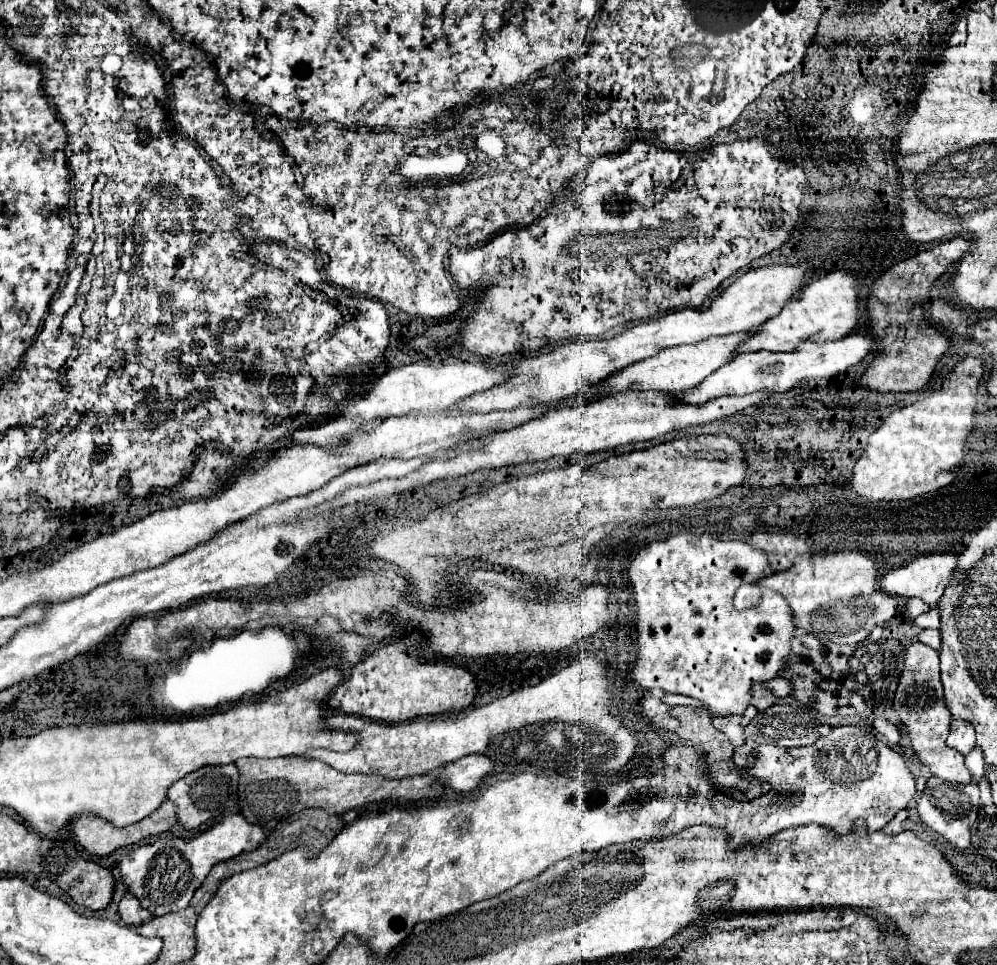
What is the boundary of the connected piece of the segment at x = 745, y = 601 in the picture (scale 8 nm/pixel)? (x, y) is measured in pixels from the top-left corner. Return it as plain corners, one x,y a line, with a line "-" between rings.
740,586
734,596
734,606
738,610
750,608
754,602
758,602
758,588
756,586

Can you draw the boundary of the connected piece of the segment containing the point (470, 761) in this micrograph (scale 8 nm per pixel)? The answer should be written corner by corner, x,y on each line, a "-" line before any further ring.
470,754
440,768
440,780
454,792
470,792
494,768
494,762
484,754

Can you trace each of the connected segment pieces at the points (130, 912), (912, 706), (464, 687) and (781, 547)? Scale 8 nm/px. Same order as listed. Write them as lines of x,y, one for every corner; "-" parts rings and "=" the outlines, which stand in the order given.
128,892
122,900
120,900
120,906
118,906
118,912
120,912
120,918
128,924
128,926
138,926
142,922
146,922
152,914
140,906
140,902
=
912,642
906,650
904,672
900,676
900,684
894,696
894,710
900,714
900,720
906,724
908,734
912,738
912,748
918,754
920,762
930,766
932,774
946,780
946,782
960,782
970,784
972,774
964,766
964,756
946,746
946,736
950,732
950,712
944,704
942,682
940,682
940,666
938,666
938,652
924,646
922,642
=
386,644
352,668
350,678
346,678
334,690
330,706
346,714
398,724
418,716
458,714
474,702
476,692
478,684
464,668
422,662
420,656
412,654
410,650
404,652
398,644
=
752,534
750,542
758,548
764,548
770,554
772,570
786,570
794,564
794,558
808,552
808,544
804,538
798,536
786,536
786,534

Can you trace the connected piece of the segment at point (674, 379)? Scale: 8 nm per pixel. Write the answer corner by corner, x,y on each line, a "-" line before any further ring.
748,332
742,334
728,334
728,336
714,336
708,340
702,340
698,344
682,344
678,348
664,350
662,354
656,354
654,358
646,358
634,366
628,366
622,370
622,374
614,374
614,378
608,378
606,382
592,386
592,390
586,390
586,394
594,394
594,390
610,390
610,386
634,386
636,390
672,390
672,392
684,392
688,388
698,386
708,374
718,370
720,366
728,364
736,348
746,342

